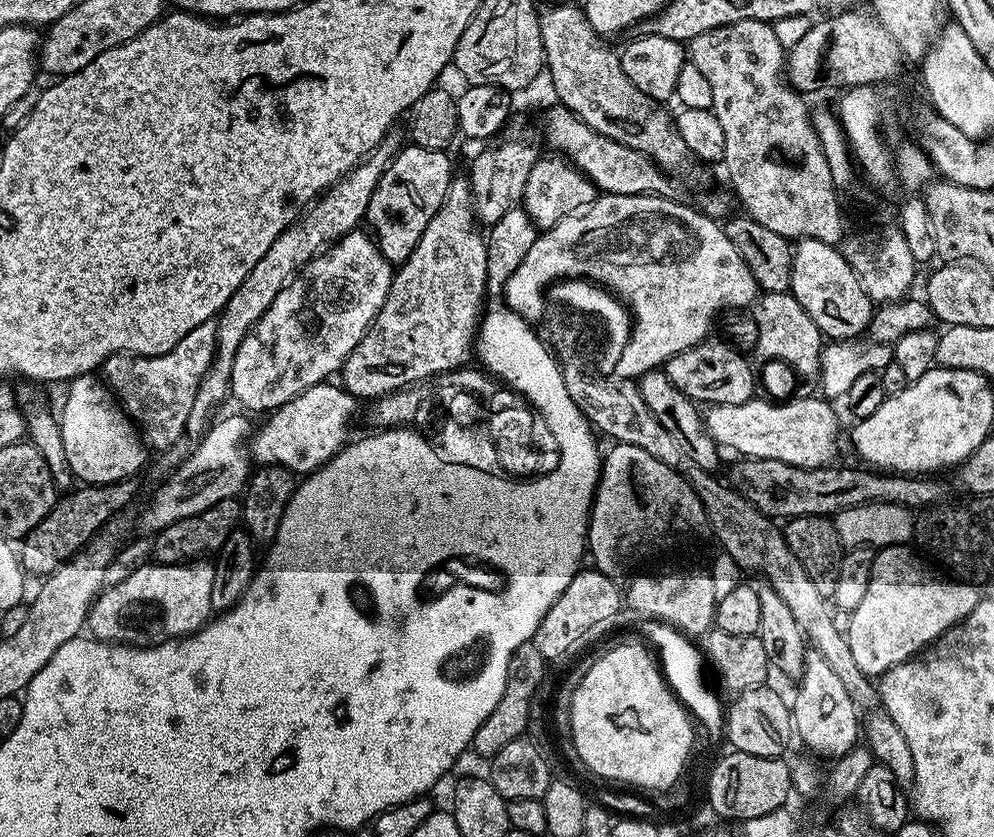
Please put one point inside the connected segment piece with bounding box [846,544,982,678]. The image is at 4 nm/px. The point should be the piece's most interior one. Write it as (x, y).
(907, 606)

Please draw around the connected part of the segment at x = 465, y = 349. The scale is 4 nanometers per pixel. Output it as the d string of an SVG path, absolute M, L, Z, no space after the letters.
M453 175L450 190L442 206L438 206L438 214L434 214L434 218L430 218L430 226L422 230L422 238L418 238L418 246L414 246L410 258L395 269L382 310L378 310L366 334L358 346L350 350L339 370L339 383L351 396L371 402L420 378L453 372L473 359L488 291L488 242L485 233L480 231L482 228L474 210L472 186L463 175Z

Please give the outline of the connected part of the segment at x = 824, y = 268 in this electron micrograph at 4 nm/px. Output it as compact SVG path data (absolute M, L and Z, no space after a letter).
M801 240L792 249L792 297L814 318L814 326L818 326L820 335L829 341L855 341L869 331L874 301L862 290L862 282L854 274L854 270L846 262L839 247L827 244L821 240Z

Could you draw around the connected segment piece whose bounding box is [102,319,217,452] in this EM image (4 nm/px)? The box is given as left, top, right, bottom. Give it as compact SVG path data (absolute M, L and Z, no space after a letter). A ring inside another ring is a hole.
M211 319L202 322L202 326L194 326L194 330L190 330L190 334L186 334L186 338L166 354L129 356L126 352L119 352L104 361L103 379L149 449L157 448L164 452L182 440L184 427L190 418L190 406L194 406L200 383L216 357L216 323Z

